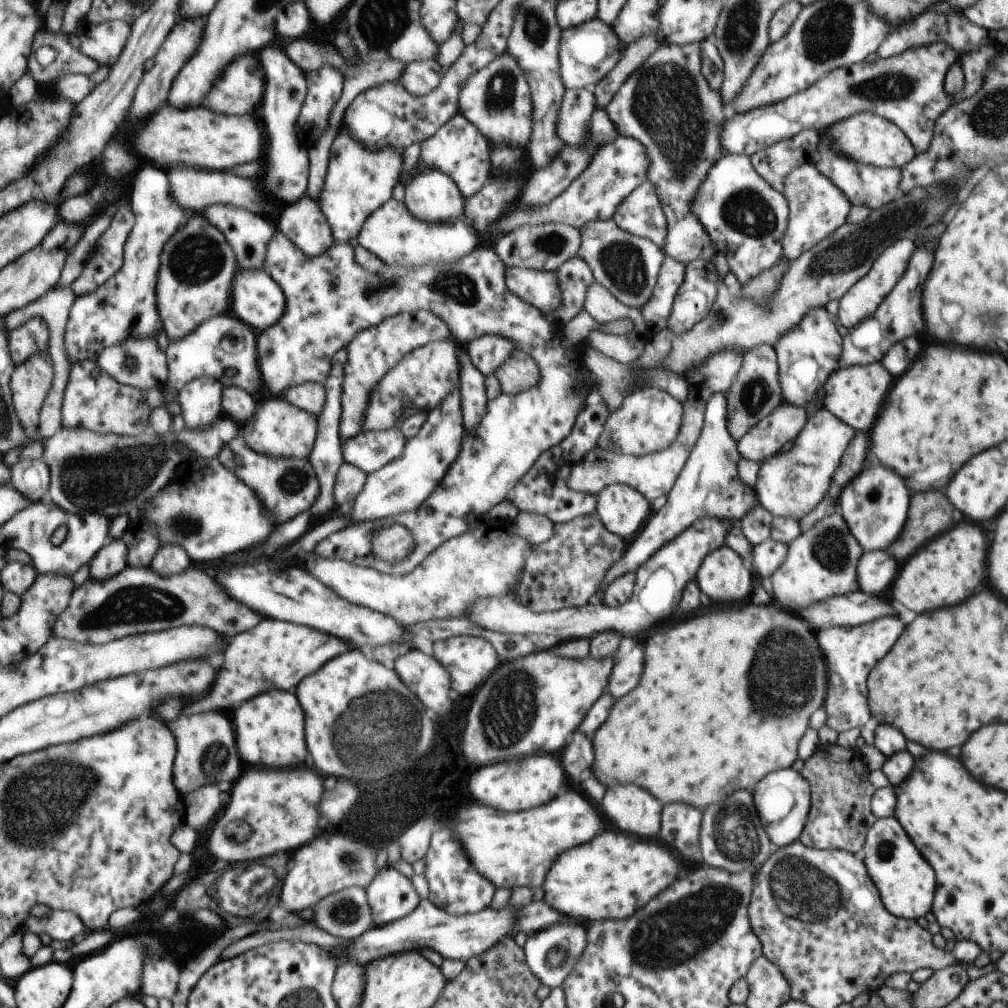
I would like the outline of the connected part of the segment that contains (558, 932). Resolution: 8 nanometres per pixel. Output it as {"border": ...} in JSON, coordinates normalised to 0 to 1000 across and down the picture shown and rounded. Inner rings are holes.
{"border":[[[560,915],[524,927],[519,943],[526,962],[534,969],[537,976],[544,980],[557,979],[560,971],[569,962],[570,954],[581,942],[581,918],[577,916]]]}

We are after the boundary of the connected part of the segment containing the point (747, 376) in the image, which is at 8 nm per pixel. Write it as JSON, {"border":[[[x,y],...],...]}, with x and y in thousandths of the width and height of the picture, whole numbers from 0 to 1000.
{"border":[[[750,343],[737,353],[730,379],[720,389],[722,400],[722,427],[726,435],[736,437],[742,427],[760,415],[778,399],[773,378],[773,363],[769,345]]]}

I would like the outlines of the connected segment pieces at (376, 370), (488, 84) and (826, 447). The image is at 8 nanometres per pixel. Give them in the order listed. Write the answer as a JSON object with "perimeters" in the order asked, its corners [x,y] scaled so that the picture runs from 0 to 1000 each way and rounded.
{"perimeters":[[[[411,308],[394,312],[389,315],[380,315],[375,323],[369,323],[365,327],[359,327],[353,331],[353,335],[342,343],[345,349],[345,357],[341,363],[341,379],[339,380],[337,413],[337,438],[345,438],[353,431],[361,429],[361,409],[365,405],[365,399],[369,395],[369,387],[373,387],[375,379],[389,367],[404,351],[412,345],[421,343],[427,339],[448,335],[444,322],[429,309]]],[[[504,52],[496,54],[478,69],[470,71],[460,85],[456,85],[456,112],[476,127],[476,131],[490,145],[524,145],[528,133],[529,105],[520,69]]],[[[819,405],[805,411],[798,427],[787,438],[786,444],[755,460],[750,480],[747,482],[754,501],[767,513],[782,513],[795,517],[798,512],[802,512],[821,490],[821,484],[825,482],[825,472],[829,470],[837,446],[847,433],[849,427],[837,421]]]]}

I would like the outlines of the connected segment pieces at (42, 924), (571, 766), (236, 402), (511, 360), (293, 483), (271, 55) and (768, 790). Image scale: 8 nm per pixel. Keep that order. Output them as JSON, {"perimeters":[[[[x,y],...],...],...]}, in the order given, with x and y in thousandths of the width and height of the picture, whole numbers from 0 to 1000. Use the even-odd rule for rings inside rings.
{"perimeters":[[[[52,902],[48,909],[36,911],[31,909],[22,925],[34,925],[34,927],[48,927],[53,933],[67,934],[79,926],[88,926],[79,909],[73,905]]],[[[569,725],[558,748],[558,761],[567,770],[567,776],[572,777],[575,768],[587,761],[589,743],[585,732],[577,726]]],[[[236,383],[221,384],[219,402],[221,412],[228,412],[238,423],[241,423],[248,415],[252,415],[252,411],[254,411],[254,399],[250,392]]],[[[516,346],[508,347],[491,372],[496,378],[498,390],[505,392],[526,387],[536,379],[536,367],[530,355]]],[[[240,430],[224,441],[215,453],[226,466],[230,467],[230,470],[241,475],[246,482],[250,483],[250,486],[253,486],[258,493],[258,498],[264,502],[266,510],[270,510],[270,516],[274,521],[282,520],[294,511],[306,508],[317,490],[317,480],[307,455],[294,456],[262,452],[246,442]]],[[[264,46],[255,54],[258,65],[263,73],[262,99],[260,99],[260,119],[266,133],[266,145],[264,145],[264,173],[262,173],[262,187],[266,187],[278,200],[276,208],[282,204],[288,204],[292,200],[298,200],[298,196],[305,194],[306,159],[305,149],[293,129],[298,105],[304,97],[304,79],[300,75],[300,69],[294,67],[280,50],[272,46]]],[[[786,761],[761,768],[744,784],[748,804],[752,809],[764,835],[770,841],[782,839],[793,833],[805,801],[805,784],[797,768],[788,766]]]]}

